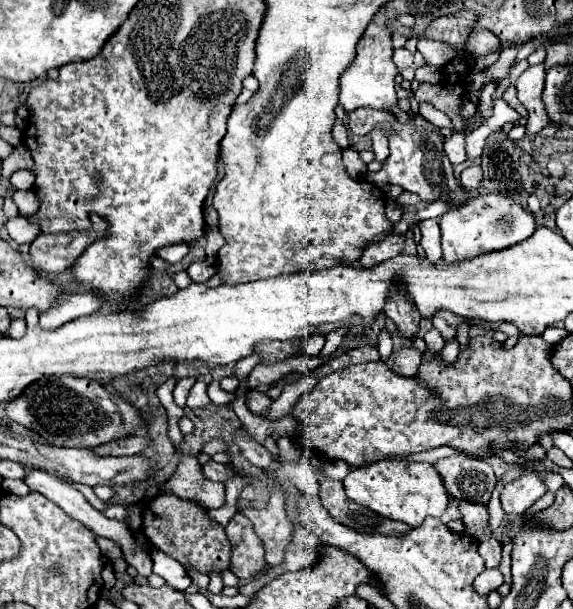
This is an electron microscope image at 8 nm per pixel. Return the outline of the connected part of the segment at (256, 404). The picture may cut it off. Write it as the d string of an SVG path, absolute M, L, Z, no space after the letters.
M249 390L246 399L248 409L257 416L263 416L272 403L272 400L264 392L255 390Z

